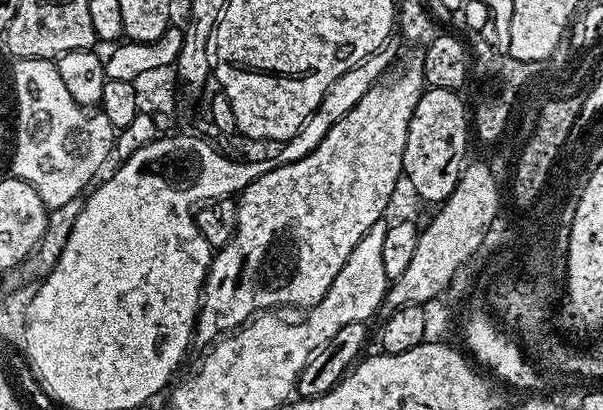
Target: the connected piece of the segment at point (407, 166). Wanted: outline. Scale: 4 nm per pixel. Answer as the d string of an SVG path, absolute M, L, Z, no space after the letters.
M426 87L407 126L401 171L414 194L421 200L430 200L433 206L440 205L455 190L467 160L465 147L471 140L471 120L467 114L465 117L465 104L459 97L451 90Z

